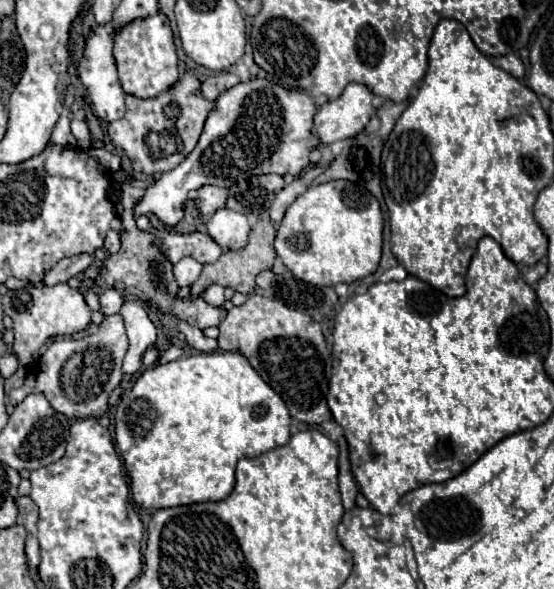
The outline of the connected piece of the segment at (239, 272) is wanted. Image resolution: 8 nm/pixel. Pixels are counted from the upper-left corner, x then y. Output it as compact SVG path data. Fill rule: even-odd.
M259 219L253 227L251 227L251 233L249 233L249 241L243 249L239 251L225 251L215 263L207 263L203 265L203 273L201 277L197 279L197 283L191 287L191 297L203 293L209 285L213 283L219 283L223 287L231 287L239 293L253 293L255 291L255 277L265 271L265 269L271 269L273 267L273 261L275 261L275 247L273 247L273 239L275 239L275 225L267 219Z

